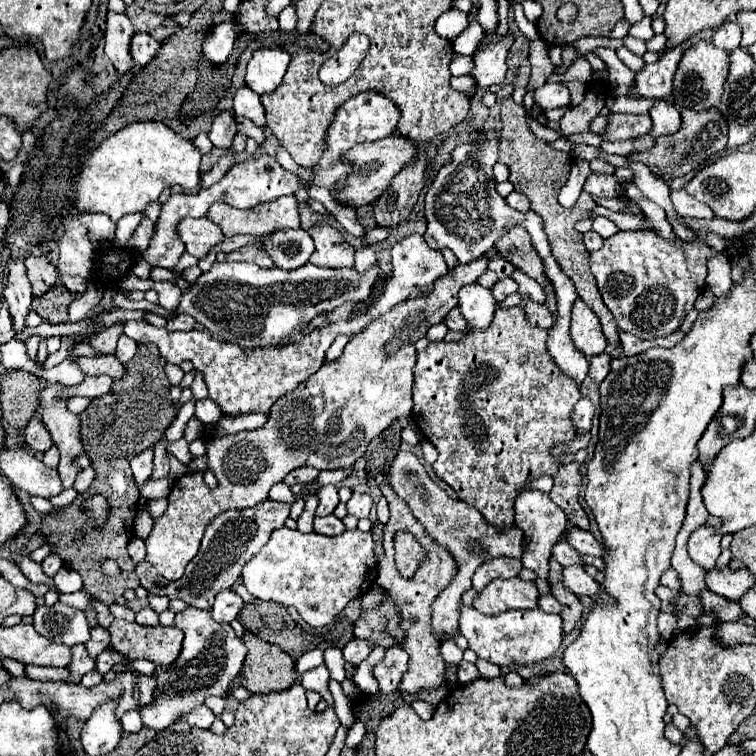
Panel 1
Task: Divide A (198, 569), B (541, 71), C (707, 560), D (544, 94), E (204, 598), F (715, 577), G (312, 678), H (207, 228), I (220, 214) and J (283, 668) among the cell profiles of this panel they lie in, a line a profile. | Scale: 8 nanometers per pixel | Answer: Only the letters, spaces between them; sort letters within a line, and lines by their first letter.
A E
B
C
D
F
G
H
I
J

